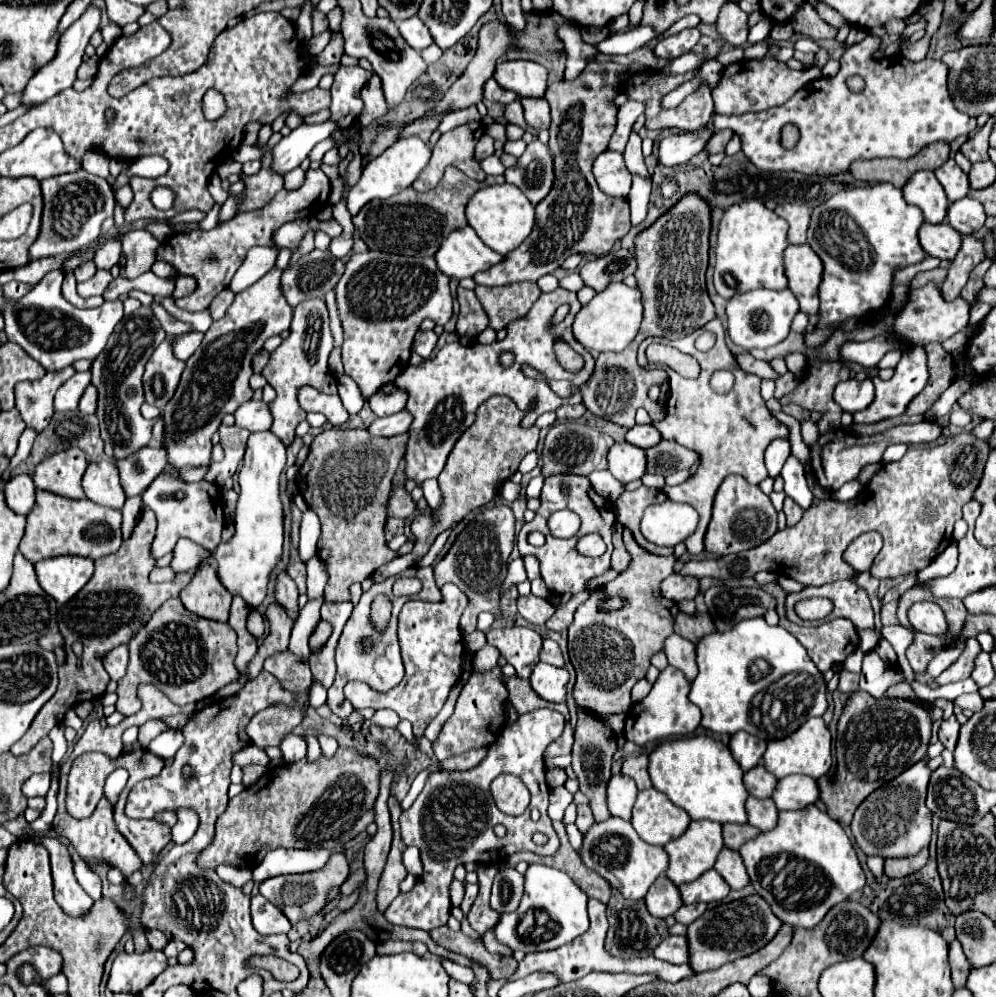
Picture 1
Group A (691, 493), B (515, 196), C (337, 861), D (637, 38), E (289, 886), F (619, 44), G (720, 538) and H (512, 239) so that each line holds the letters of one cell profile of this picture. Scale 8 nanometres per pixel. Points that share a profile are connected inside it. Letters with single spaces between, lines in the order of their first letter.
A
B H
C E
D F
G

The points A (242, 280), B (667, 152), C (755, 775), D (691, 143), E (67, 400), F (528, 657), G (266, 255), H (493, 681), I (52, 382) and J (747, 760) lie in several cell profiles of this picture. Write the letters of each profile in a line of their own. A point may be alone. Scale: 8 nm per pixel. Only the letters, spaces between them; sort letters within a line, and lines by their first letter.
A G
B D
C
E
F
H
I
J

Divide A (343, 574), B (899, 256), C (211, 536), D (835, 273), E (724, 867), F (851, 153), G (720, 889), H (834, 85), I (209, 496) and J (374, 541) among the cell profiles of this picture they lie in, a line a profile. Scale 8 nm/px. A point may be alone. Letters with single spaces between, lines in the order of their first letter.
A J
B D
C I
E
F H
G

